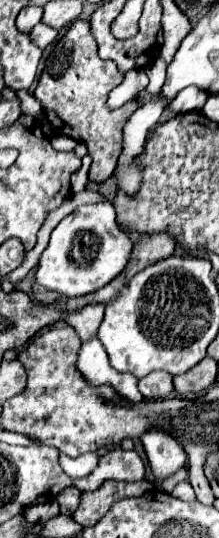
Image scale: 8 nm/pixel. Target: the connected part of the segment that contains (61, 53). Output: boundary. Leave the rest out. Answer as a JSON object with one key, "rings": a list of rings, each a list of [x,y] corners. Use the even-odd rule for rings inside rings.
{"rings":[[[76,19],[68,33],[54,45],[54,51],[48,55],[46,67],[34,89],[34,97],[42,103],[52,133],[72,137],[88,147],[88,155],[92,157],[88,179],[94,183],[104,183],[112,175],[120,155],[122,127],[138,109],[138,99],[124,103],[120,109],[108,109],[108,93],[120,85],[122,79],[124,75],[118,71],[114,61],[102,61],[98,57],[96,41],[90,33],[90,23]]]}

